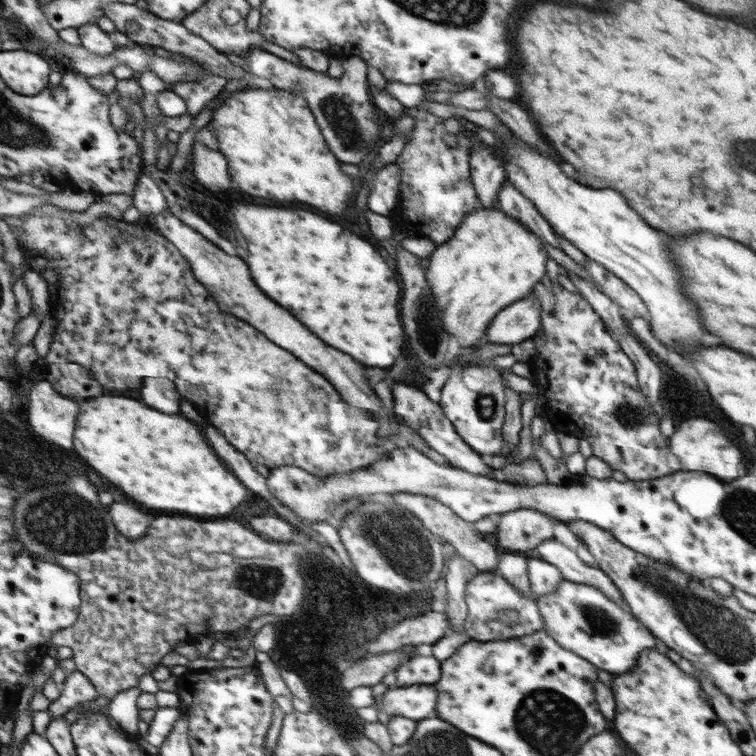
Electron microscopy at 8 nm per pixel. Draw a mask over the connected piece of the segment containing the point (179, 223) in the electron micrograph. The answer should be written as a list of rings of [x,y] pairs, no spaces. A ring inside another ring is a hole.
[[[166,210],[165,214],[156,214],[155,221],[160,233],[168,237],[190,259],[196,277],[212,291],[214,297],[220,300],[222,310],[232,312],[232,314],[252,322],[258,330],[268,334],[276,344],[284,346],[286,350],[292,350],[292,354],[296,354],[296,358],[304,358],[304,362],[308,362],[308,366],[316,366],[316,370],[320,370],[320,374],[328,374],[328,378],[332,378],[332,386],[336,386],[336,390],[340,390],[342,398],[348,398],[348,404],[358,406],[361,409],[364,408],[364,410],[368,410],[374,415],[380,411],[382,404],[378,402],[374,390],[366,382],[364,366],[354,362],[348,354],[326,346],[302,322],[298,322],[288,310],[284,310],[284,306],[274,302],[254,282],[250,266],[242,258],[230,256],[228,252],[218,248],[204,234],[183,222],[178,216],[175,216],[172,210]]]

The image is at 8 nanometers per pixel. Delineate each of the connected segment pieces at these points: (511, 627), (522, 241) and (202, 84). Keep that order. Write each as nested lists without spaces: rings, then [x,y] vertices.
[[[497,571],[478,572],[475,577],[471,576],[466,584],[464,601],[468,605],[464,631],[470,640],[488,642],[513,639],[546,629],[542,609],[535,598],[528,597]]]
[[[478,206],[470,211],[449,240],[437,246],[430,255],[430,266],[427,268],[427,282],[430,282],[436,307],[442,311],[444,329],[456,336],[464,350],[474,347],[474,342],[480,340],[490,320],[494,320],[508,305],[534,292],[534,285],[540,283],[546,274],[548,258],[550,256],[544,250],[544,242],[540,241],[540,237],[534,236],[530,229],[518,219],[505,214],[499,206]]]
[[[213,75],[203,81],[180,81],[176,83],[175,91],[188,101],[189,112],[197,116],[210,104],[210,100],[220,96],[229,80],[226,76]]]

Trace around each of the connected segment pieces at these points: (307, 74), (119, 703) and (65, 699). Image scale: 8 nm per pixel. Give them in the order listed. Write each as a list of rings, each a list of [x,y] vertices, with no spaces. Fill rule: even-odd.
[[[255,48],[251,49],[248,57],[243,58],[236,54],[232,58],[234,64],[248,68],[249,74],[267,78],[274,87],[289,90],[299,95],[311,104],[315,111],[324,134],[328,134],[328,142],[332,142],[332,150],[340,154],[340,160],[346,164],[360,164],[366,156],[370,156],[376,148],[380,136],[380,116],[372,108],[366,90],[366,64],[365,59],[356,55],[344,60],[344,74],[340,78],[331,77],[327,72],[309,69],[304,65],[296,65],[272,52]]]
[[[132,688],[118,694],[111,702],[110,716],[132,736],[140,735],[140,698],[143,690]]]
[[[76,671],[71,674],[63,686],[61,686],[61,696],[50,706],[50,717],[57,720],[72,710],[76,710],[80,704],[96,700],[101,696],[97,686],[84,671]]]

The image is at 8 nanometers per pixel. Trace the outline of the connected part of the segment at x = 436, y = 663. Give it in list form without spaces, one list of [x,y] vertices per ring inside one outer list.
[[[414,655],[396,670],[396,683],[389,688],[414,684],[434,685],[441,677],[441,662],[432,656]]]

